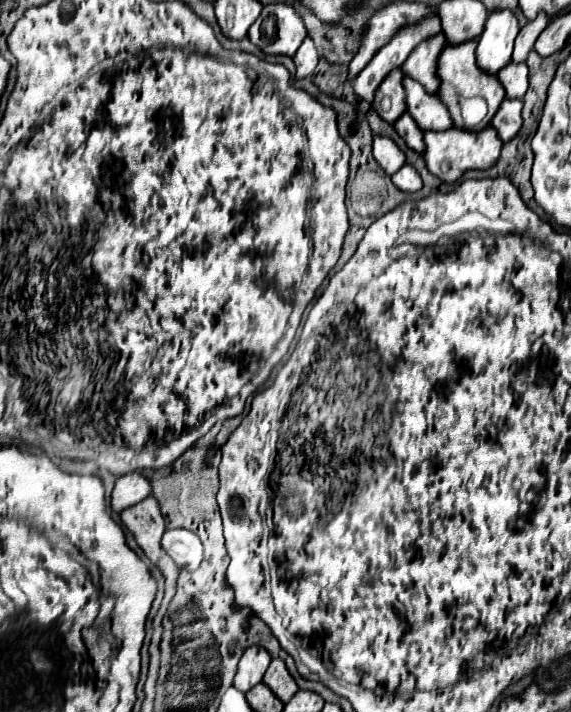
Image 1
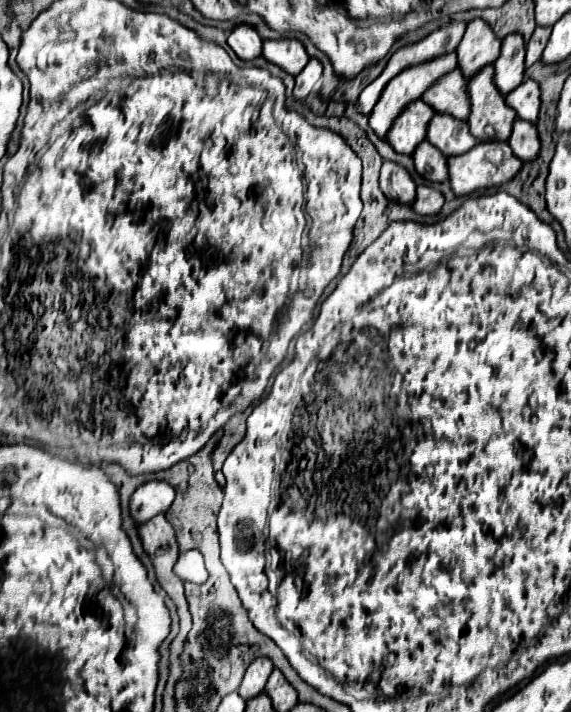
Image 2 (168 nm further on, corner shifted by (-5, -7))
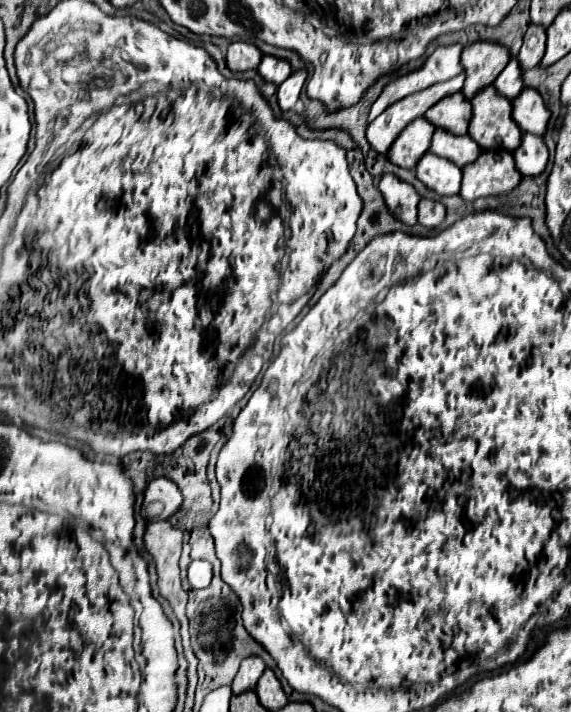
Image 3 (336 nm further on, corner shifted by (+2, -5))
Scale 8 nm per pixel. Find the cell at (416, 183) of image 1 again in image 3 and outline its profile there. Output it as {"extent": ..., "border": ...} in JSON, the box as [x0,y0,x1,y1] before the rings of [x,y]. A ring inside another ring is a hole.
{"extent":[419,199,445,229],"border":[[[421,199],[419,203],[419,223],[427,229],[435,229],[445,219],[445,207],[431,199]]]}

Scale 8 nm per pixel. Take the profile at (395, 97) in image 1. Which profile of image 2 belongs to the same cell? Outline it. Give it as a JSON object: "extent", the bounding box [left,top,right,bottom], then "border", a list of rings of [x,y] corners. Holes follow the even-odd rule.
{"extent":[388,99,434,153],"border":[[[422,99],[410,103],[398,119],[394,119],[394,127],[390,127],[388,143],[398,151],[398,153],[408,153],[416,149],[416,145],[426,137],[426,125],[432,119],[434,109],[426,105]]]}

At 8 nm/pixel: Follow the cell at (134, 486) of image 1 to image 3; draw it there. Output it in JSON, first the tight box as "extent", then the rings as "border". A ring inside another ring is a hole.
{"extent":[143,477,183,521],"border":[[[167,477],[153,479],[143,497],[143,517],[147,521],[163,521],[179,513],[183,505],[181,489]]]}

